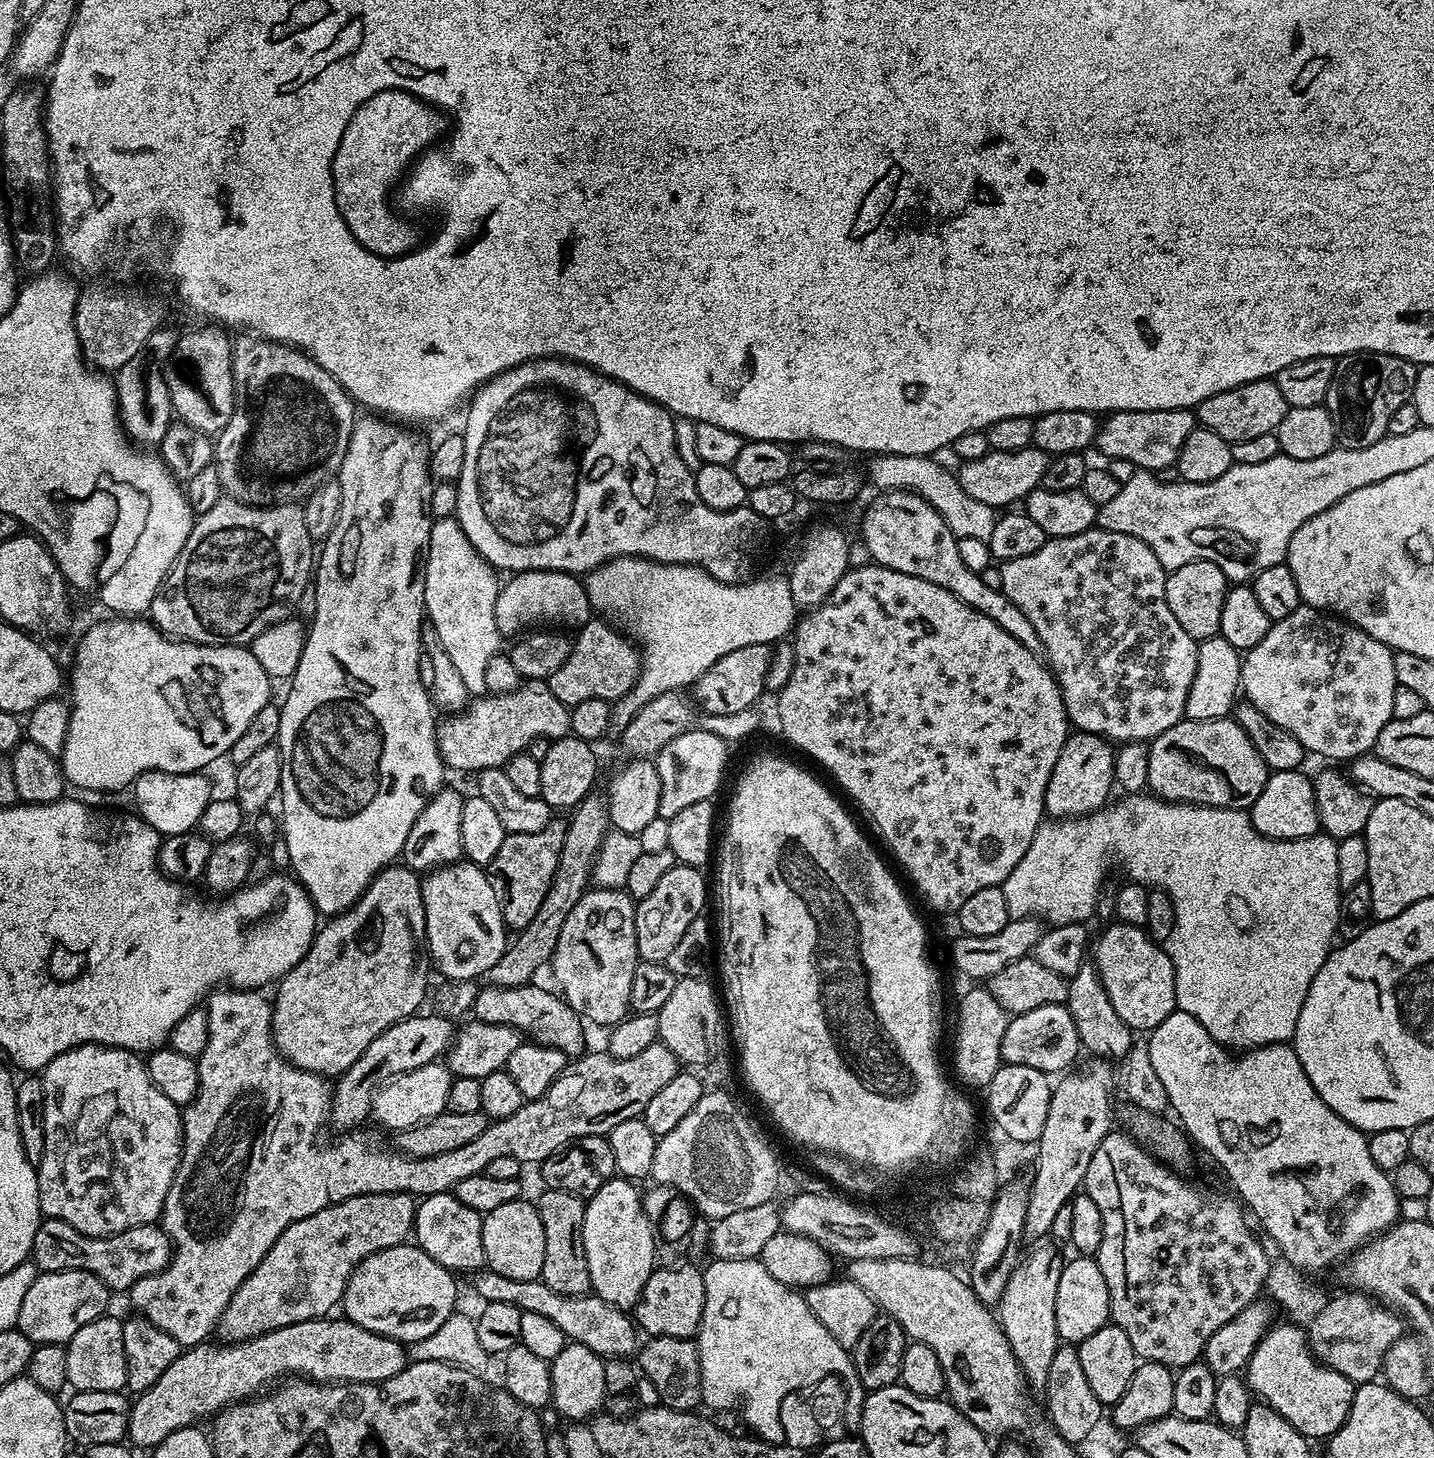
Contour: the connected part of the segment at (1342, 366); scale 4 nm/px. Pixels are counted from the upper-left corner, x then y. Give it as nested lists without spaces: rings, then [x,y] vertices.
[[[1356,352],[1352,356],[1342,356],[1336,360],[1334,378],[1330,382],[1330,390],[1326,407],[1334,418],[1336,442],[1341,448],[1361,448],[1374,446],[1381,438],[1388,435],[1390,417],[1398,411],[1398,406],[1409,403],[1412,399],[1417,365],[1406,358],[1398,358],[1394,354],[1378,354],[1377,352]]]

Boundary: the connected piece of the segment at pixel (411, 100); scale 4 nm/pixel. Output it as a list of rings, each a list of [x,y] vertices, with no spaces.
[[[401,88],[382,90],[358,106],[342,134],[342,142],[338,142],[332,181],[338,210],[350,234],[363,248],[376,256],[391,258],[405,256],[417,247],[415,230],[388,205],[388,191],[401,183],[413,161],[433,147],[445,132],[445,113]]]

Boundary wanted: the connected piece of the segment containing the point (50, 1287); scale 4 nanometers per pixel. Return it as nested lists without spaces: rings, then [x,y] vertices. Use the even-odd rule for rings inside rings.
[[[62,1270],[61,1272],[40,1272],[36,1281],[26,1291],[26,1296],[22,1301],[22,1308],[18,1313],[15,1327],[26,1337],[32,1341],[33,1345],[37,1344],[63,1344],[67,1345],[70,1338],[74,1338],[74,1334],[78,1334],[78,1330],[82,1330],[82,1326],[86,1326],[86,1322],[94,1322],[100,1316],[105,1315],[109,1311],[108,1296],[110,1290],[101,1282],[98,1277],[89,1272],[82,1270]]]

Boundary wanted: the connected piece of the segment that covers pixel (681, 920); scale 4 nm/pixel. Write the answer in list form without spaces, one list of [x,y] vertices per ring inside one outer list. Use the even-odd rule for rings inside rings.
[[[677,862],[670,870],[666,870],[666,875],[658,881],[658,886],[654,886],[654,890],[650,890],[650,894],[646,894],[646,898],[636,904],[636,955],[640,960],[659,964],[668,961],[674,946],[678,946],[682,939],[682,934],[686,934],[690,922],[694,922],[694,918],[698,918],[705,911],[704,899],[708,896],[708,888],[704,885],[704,874],[699,868]]]

